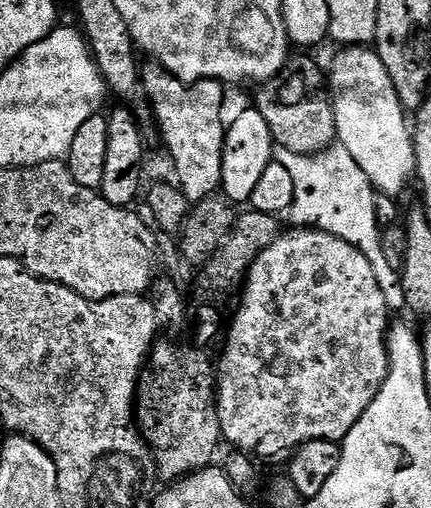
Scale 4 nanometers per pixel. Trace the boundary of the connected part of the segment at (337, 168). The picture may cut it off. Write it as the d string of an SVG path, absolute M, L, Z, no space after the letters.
M337 142L313 154L298 155L283 151L281 155L280 162L288 174L292 174L294 183L294 201L288 213L291 225L316 228L360 250L360 254L372 262L372 270L376 270L376 282L380 282L380 290L384 290L386 305L391 310L405 309L402 281L395 265L394 268L390 265L386 248L382 245L382 236L378 233L378 204L374 201L376 189L368 174L356 166L356 158L352 158L352 154L348 154L348 150Z

